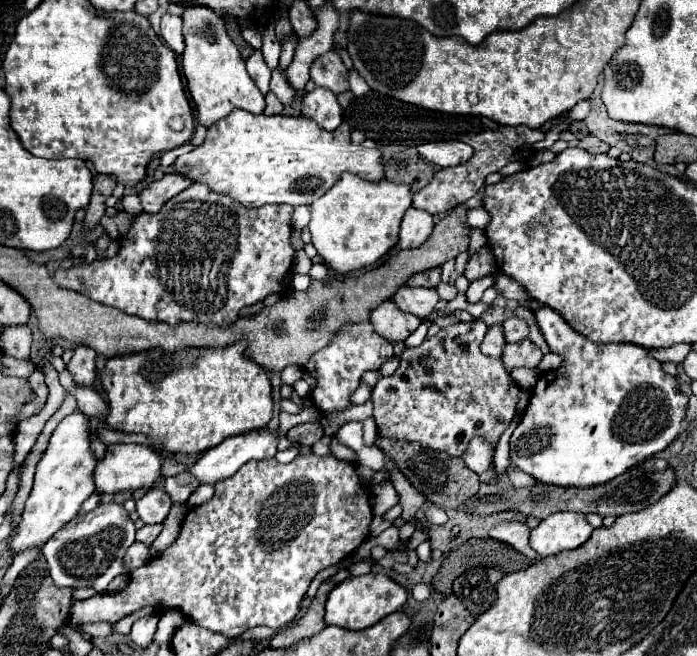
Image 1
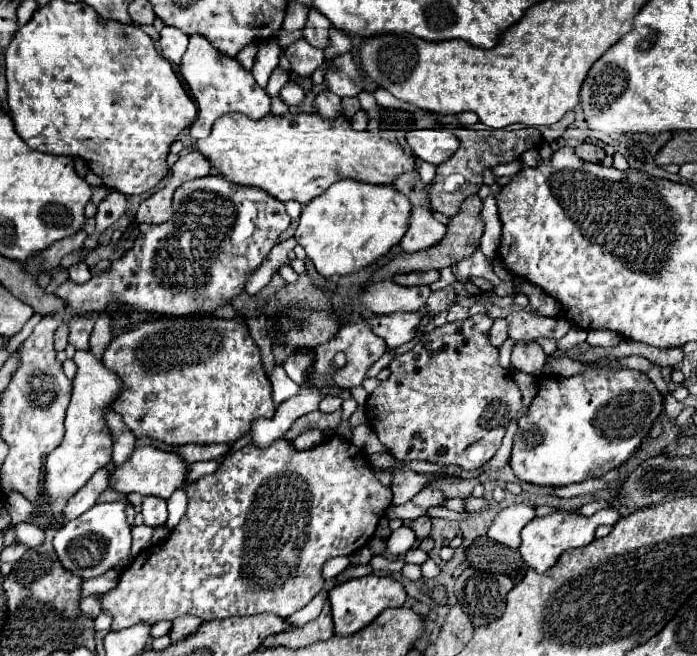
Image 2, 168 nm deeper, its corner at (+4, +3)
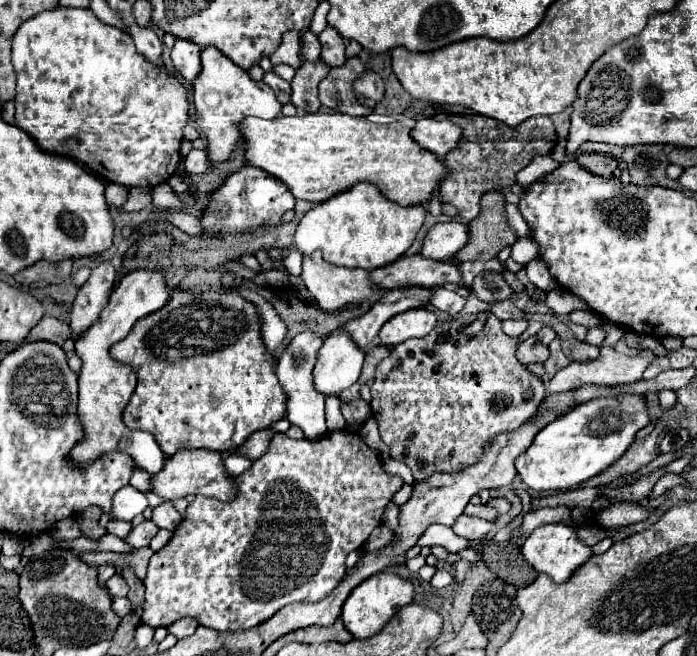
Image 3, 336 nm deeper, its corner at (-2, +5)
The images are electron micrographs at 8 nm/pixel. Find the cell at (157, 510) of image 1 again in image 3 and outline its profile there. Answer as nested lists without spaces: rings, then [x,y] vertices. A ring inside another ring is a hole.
[[[164,501],[160,507],[154,509],[152,521],[154,521],[160,529],[170,529],[170,531],[174,531],[174,529],[180,525],[182,515],[174,509],[174,505],[172,505],[170,501]]]

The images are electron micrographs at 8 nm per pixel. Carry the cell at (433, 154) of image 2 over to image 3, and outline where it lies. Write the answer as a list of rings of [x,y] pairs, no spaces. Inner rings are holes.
[[[432,117],[420,119],[410,131],[410,137],[418,145],[422,145],[438,157],[444,157],[460,141],[460,135],[462,129],[452,121],[436,121]]]

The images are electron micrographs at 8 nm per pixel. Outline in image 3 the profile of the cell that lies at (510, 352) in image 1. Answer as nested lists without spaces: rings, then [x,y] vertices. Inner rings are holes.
[[[528,337],[526,341],[522,341],[516,349],[516,357],[518,361],[522,361],[524,365],[528,363],[544,363],[550,357],[548,347],[544,347],[538,337]]]

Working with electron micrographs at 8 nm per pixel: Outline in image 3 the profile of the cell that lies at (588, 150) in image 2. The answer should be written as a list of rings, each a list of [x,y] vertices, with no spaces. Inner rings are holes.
[[[590,153],[590,155],[578,155],[578,165],[582,165],[584,169],[588,169],[590,173],[596,173],[604,179],[610,179],[616,171],[616,159],[612,159],[610,155],[596,155],[596,153]]]

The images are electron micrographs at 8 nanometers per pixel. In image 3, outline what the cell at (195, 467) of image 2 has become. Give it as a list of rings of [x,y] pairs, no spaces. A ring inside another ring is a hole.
[[[230,453],[230,455],[224,459],[224,463],[226,463],[228,473],[232,473],[232,475],[240,475],[240,473],[244,473],[246,469],[250,469],[252,459],[248,459],[248,457],[244,457],[244,455]]]

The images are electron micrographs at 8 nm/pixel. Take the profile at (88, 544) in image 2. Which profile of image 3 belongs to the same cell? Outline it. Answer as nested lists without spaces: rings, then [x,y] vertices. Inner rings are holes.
[[[126,485],[126,487],[122,487],[122,489],[114,495],[114,509],[112,509],[112,511],[114,511],[114,517],[102,517],[102,519],[100,519],[100,525],[106,527],[112,519],[120,519],[120,521],[134,519],[134,517],[140,515],[146,507],[148,507],[146,495],[134,491],[132,485]]]

